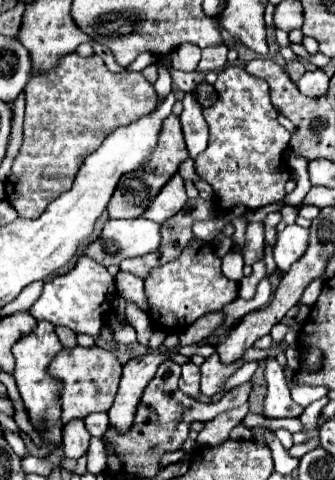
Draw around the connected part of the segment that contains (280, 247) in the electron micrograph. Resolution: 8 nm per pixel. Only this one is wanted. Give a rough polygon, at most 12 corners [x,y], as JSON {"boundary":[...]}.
{"boundary":[[308,228],[278,232],[276,266],[286,272],[308,248]]}

